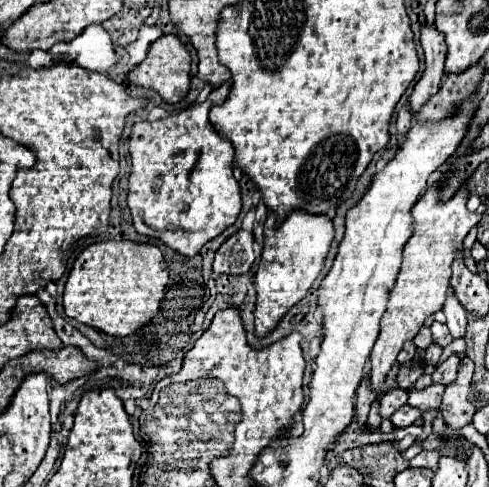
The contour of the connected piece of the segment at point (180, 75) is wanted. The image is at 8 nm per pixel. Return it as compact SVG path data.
M162 35L150 45L146 59L128 73L128 81L138 87L154 89L166 103L178 103L186 97L190 87L190 53L176 35Z

